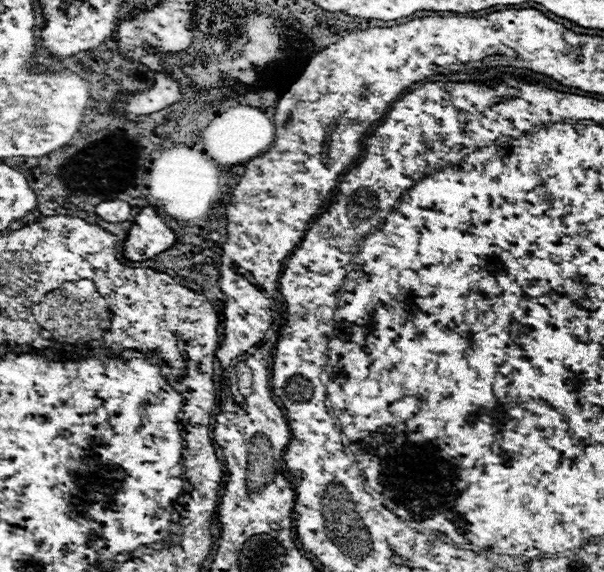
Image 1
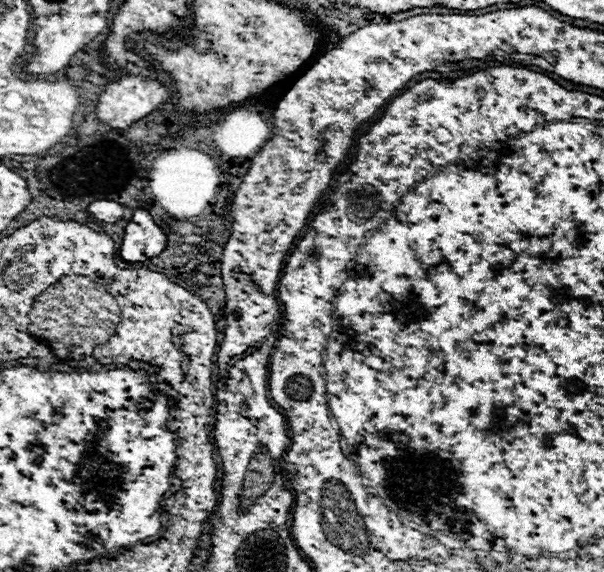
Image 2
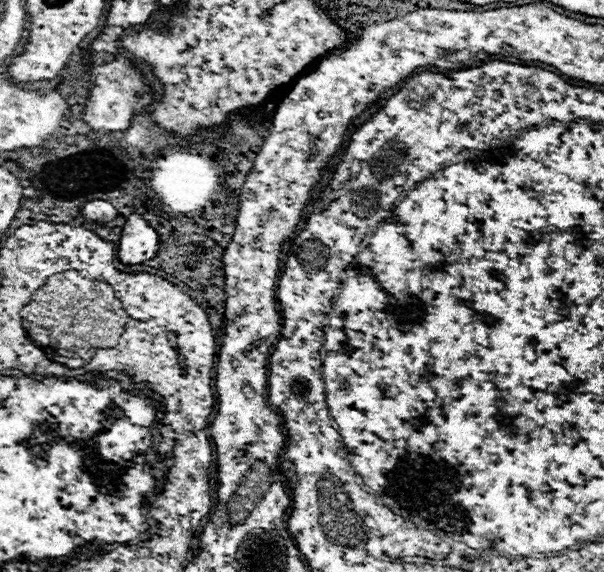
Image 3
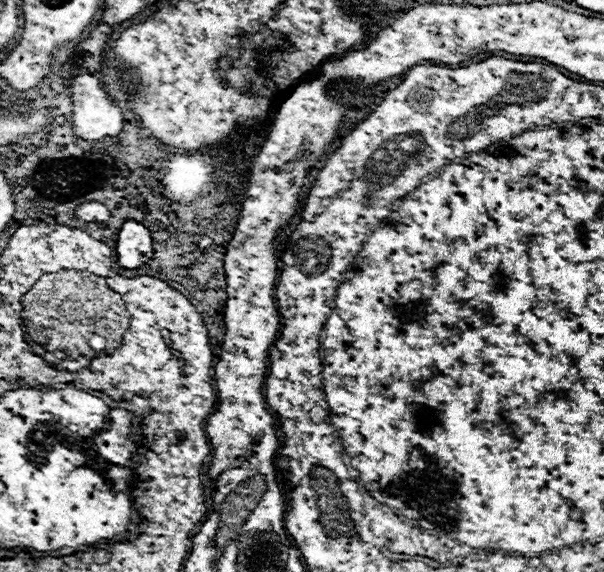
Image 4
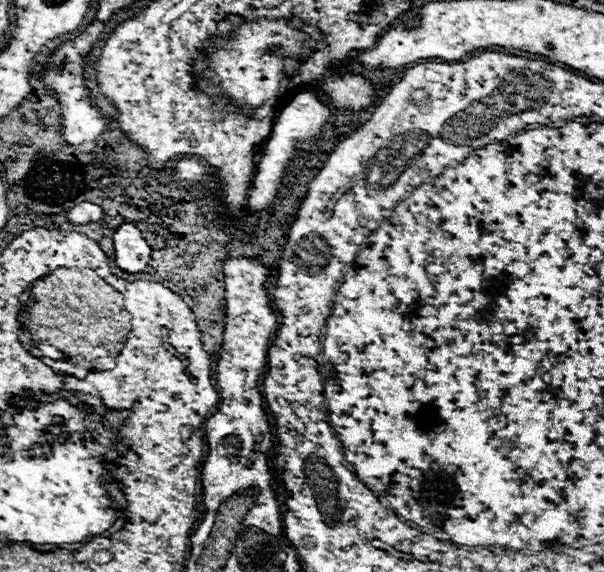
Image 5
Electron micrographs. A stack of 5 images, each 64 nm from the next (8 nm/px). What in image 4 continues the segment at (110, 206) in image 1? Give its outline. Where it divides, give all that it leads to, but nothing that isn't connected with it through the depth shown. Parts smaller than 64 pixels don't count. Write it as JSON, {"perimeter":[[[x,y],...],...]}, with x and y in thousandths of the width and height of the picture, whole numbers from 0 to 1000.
{"perimeter":[[[152,350],[152,353],[132,357],[132,360],[126,364],[126,378],[136,381],[136,385],[142,385],[142,388],[166,388],[166,392],[172,392],[172,388],[182,385],[185,374],[182,374],[179,360],[172,360],[169,353]]]}

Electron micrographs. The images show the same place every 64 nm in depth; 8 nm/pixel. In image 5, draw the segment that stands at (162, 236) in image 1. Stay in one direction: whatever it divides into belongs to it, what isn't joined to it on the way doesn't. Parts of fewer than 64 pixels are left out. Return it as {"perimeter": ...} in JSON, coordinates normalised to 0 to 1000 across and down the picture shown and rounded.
{"perimeter":[[[205,388],[189,406],[189,437],[192,437],[192,462],[205,476],[235,476],[252,455],[252,437],[242,416],[215,388]]]}

